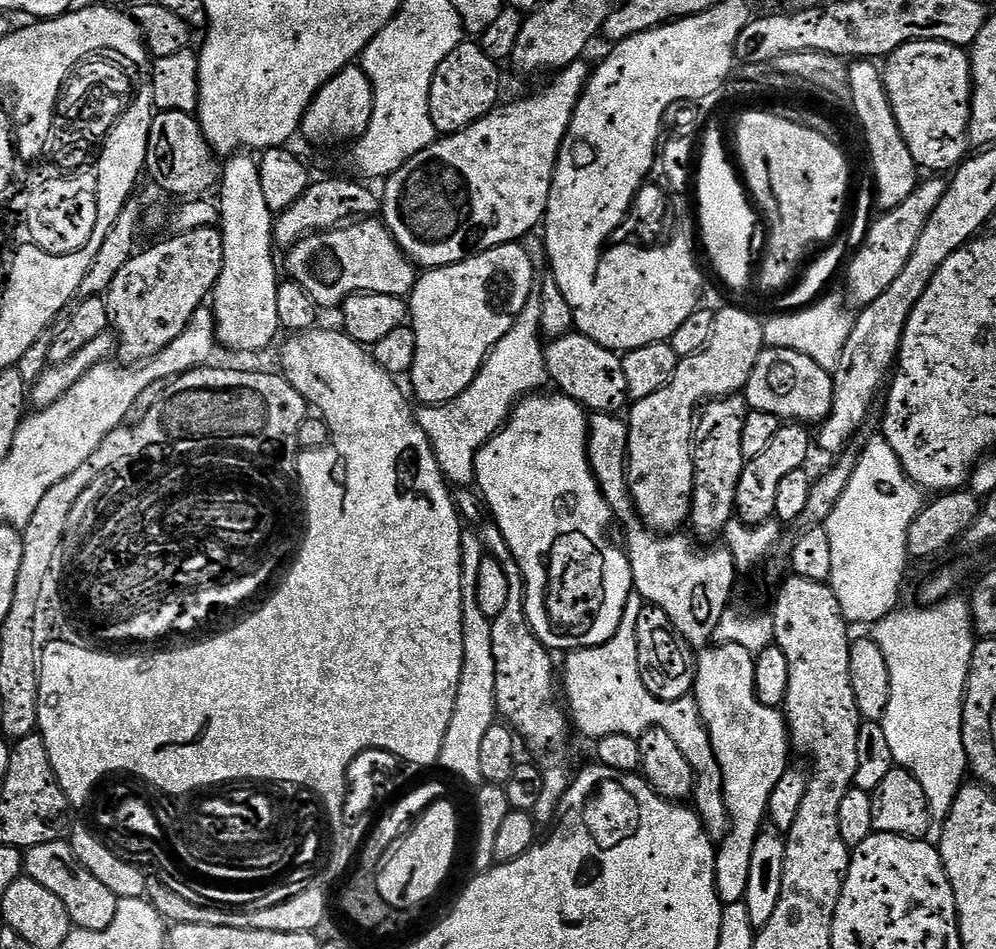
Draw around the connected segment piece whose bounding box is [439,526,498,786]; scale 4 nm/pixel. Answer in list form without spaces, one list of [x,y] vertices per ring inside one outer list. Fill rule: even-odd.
[[[468,526],[460,533],[460,557],[462,558],[462,674],[458,682],[458,698],[454,702],[454,714],[450,714],[450,726],[446,726],[446,738],[442,738],[441,765],[448,764],[452,772],[460,780],[478,786],[483,783],[480,776],[480,761],[482,760],[482,738],[492,724],[497,723],[496,695],[494,694],[494,634],[492,621],[482,614],[478,607],[478,566],[486,559],[486,549],[477,529]]]

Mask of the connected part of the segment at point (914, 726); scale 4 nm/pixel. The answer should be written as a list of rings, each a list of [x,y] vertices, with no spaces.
[[[880,434],[870,437],[865,442],[864,449],[862,447],[859,449],[856,465],[854,466],[854,474],[850,474],[850,486],[846,486],[842,498],[838,498],[838,506],[834,506],[830,518],[826,521],[828,537],[830,538],[831,558],[831,578],[828,582],[835,591],[835,596],[839,600],[839,605],[842,606],[843,616],[847,622],[854,626],[856,624],[877,622],[876,629],[871,629],[870,635],[872,639],[878,642],[878,646],[882,646],[882,655],[886,657],[886,666],[890,666],[890,706],[886,706],[886,714],[882,721],[886,730],[886,743],[890,745],[893,765],[898,768],[905,768],[910,774],[914,774],[914,778],[918,778],[918,783],[922,786],[922,791],[926,793],[926,802],[930,806],[930,818],[932,819],[926,839],[930,844],[939,845],[944,823],[950,814],[950,806],[954,806],[954,798],[958,795],[960,789],[964,787],[966,773],[968,772],[968,759],[966,758],[964,743],[962,742],[962,710],[964,709],[964,687],[968,681],[968,667],[970,666],[970,658],[972,657],[976,640],[974,639],[974,629],[972,627],[972,605],[965,597],[963,600],[960,594],[953,594],[947,600],[940,601],[939,604],[917,607],[917,612],[890,613],[898,602],[898,592],[906,572],[906,562],[909,563],[910,560],[908,554],[909,530],[911,522],[913,522],[922,507],[920,496],[922,497],[922,490],[906,475],[902,462],[898,458],[898,454],[894,454],[890,442],[886,442],[883,435]]]

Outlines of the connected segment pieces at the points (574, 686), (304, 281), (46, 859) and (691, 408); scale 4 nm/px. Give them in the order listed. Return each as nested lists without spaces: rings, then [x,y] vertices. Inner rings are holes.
[[[633,590],[614,638],[602,642],[602,646],[578,648],[563,657],[562,690],[568,694],[570,718],[575,727],[577,724],[581,734],[589,736],[592,742],[602,740],[607,735],[638,738],[651,728],[666,730],[666,734],[674,738],[678,750],[686,754],[686,762],[690,762],[692,767],[696,779],[694,807],[700,813],[700,821],[708,831],[709,838],[719,842],[728,832],[730,823],[722,790],[722,770],[718,766],[718,758],[714,758],[714,746],[695,699],[654,698],[654,694],[646,690],[646,682],[642,682],[642,674],[638,670],[638,614],[642,614],[645,603],[642,594]]]
[[[360,218],[355,222],[345,222],[337,227],[328,228],[325,232],[314,232],[310,236],[303,236],[300,241],[287,249],[288,273],[287,275],[310,298],[314,298],[317,309],[332,308],[343,305],[347,296],[356,292],[377,292],[391,296],[411,297],[412,289],[418,279],[417,265],[412,263],[410,257],[398,246],[398,242],[390,234],[390,230],[376,218]]]
[[[67,839],[54,842],[42,842],[38,846],[27,849],[24,855],[23,875],[29,876],[38,886],[46,886],[62,906],[70,914],[73,925],[86,932],[101,932],[114,922],[114,914],[118,914],[118,900],[78,858],[74,858],[74,850]]]
[[[744,308],[719,309],[708,345],[698,354],[683,357],[667,384],[631,405],[626,416],[628,493],[632,495],[636,515],[653,532],[672,534],[689,523],[694,490],[692,446],[698,409],[709,398],[743,393],[765,347],[761,317],[751,316]]]

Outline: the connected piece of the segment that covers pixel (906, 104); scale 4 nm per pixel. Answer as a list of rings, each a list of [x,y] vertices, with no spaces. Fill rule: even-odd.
[[[931,40],[930,42],[910,42],[906,46],[898,46],[898,50],[891,52],[883,61],[882,75],[884,77],[884,89],[888,95],[888,101],[894,110],[896,125],[898,126],[898,130],[902,130],[902,138],[906,142],[906,146],[910,150],[910,154],[914,158],[916,165],[921,169],[929,168],[930,171],[928,172],[932,174],[948,174],[959,168],[970,152],[968,123],[970,122],[970,110],[972,109],[972,61],[969,53],[965,49],[954,46],[950,42],[938,42],[937,40]]]

